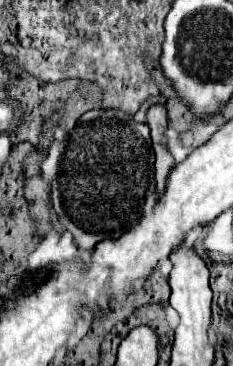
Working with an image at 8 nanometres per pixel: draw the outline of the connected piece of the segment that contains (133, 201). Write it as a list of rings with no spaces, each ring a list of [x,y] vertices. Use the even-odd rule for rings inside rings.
[[[93,109],[79,117],[77,125],[67,131],[63,141],[63,153],[59,163],[59,193],[63,209],[63,225],[73,233],[77,245],[85,251],[91,251],[95,243],[103,239],[113,239],[123,235],[129,227],[135,225],[145,207],[145,197],[149,191],[155,193],[155,153],[149,137],[149,127],[137,123],[131,115],[117,109]]]

